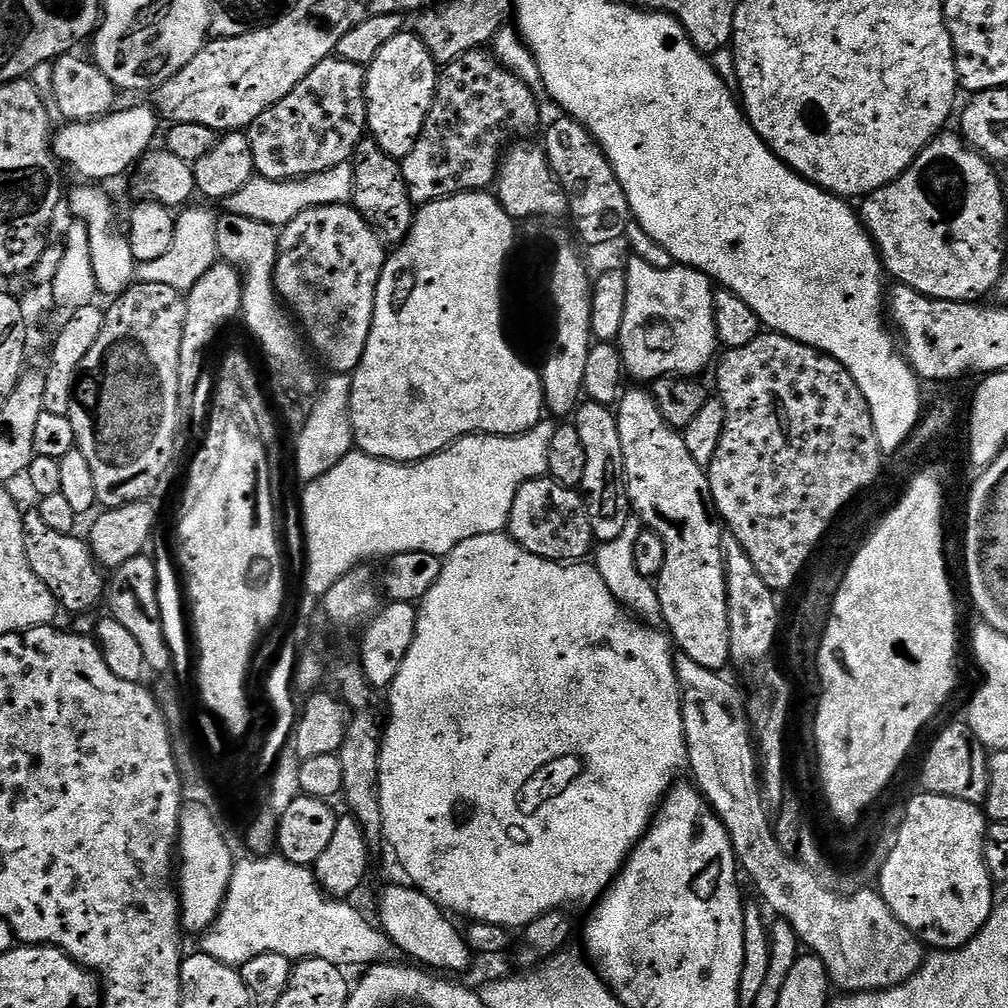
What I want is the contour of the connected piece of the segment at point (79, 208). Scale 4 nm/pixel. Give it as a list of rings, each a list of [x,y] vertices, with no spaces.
[[[92,182],[77,183],[77,188],[72,193],[67,193],[66,208],[73,213],[75,219],[81,220],[88,227],[90,234],[90,258],[94,262],[94,278],[96,279],[96,291],[101,297],[115,298],[121,296],[127,288],[132,287],[136,280],[138,263],[131,253],[127,235],[118,233],[112,229],[112,223],[116,216],[112,213],[112,200],[103,192],[103,187]]]

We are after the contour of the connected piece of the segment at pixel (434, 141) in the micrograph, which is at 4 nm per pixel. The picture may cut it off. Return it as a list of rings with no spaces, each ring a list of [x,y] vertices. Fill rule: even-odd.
[[[488,50],[467,52],[454,62],[443,65],[438,72],[436,97],[422,126],[422,134],[417,138],[414,150],[410,150],[410,154],[402,161],[406,190],[413,205],[433,204],[436,200],[444,200],[460,192],[491,189],[506,145],[513,138],[527,137],[524,135],[540,120],[540,108],[533,94],[531,87],[525,85],[511,70],[504,68]]]

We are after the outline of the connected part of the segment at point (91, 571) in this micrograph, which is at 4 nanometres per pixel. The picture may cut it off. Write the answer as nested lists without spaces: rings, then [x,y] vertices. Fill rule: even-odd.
[[[25,511],[24,518],[24,545],[26,558],[30,562],[30,570],[42,578],[42,582],[54,594],[57,605],[68,612],[88,614],[96,603],[103,601],[106,596],[106,576],[98,567],[95,556],[87,539],[79,535],[50,530],[46,522],[42,522],[39,511]]]

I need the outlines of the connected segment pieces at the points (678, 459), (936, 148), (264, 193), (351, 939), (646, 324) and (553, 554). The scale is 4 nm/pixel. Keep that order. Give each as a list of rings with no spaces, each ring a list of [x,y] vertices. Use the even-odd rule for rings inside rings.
[[[636,386],[633,392],[625,391],[614,408],[618,422],[618,438],[622,438],[624,485],[628,487],[628,503],[641,525],[657,532],[662,538],[662,546],[666,546],[666,562],[662,562],[662,570],[655,585],[658,598],[662,602],[664,622],[675,647],[683,655],[694,658],[698,666],[724,670],[724,667],[730,664],[732,655],[728,591],[724,577],[724,554],[720,551],[722,528],[714,519],[706,499],[708,474],[698,466],[698,462],[694,462],[694,458],[690,458],[690,450],[686,450],[683,435],[677,429],[671,428],[666,418],[662,418],[651,391],[644,389],[643,392],[640,388],[643,387]]]
[[[945,130],[936,136],[923,148],[914,158],[914,162],[907,170],[894,182],[882,186],[877,192],[871,192],[863,197],[864,212],[862,208],[862,223],[876,243],[876,250],[880,254],[880,263],[884,266],[884,271],[889,277],[893,276],[893,281],[905,284],[907,288],[912,288],[916,292],[921,292],[924,296],[929,296],[931,300],[954,300],[957,302],[980,302],[988,291],[995,289],[999,285],[1004,272],[1004,192],[1000,189],[1000,180],[996,177],[993,165],[987,156],[981,156],[970,147],[963,136],[955,131]]]
[[[351,163],[339,164],[322,174],[303,176],[297,180],[271,180],[265,176],[253,175],[252,180],[246,182],[242,190],[238,190],[238,194],[226,201],[226,208],[234,214],[242,214],[242,218],[254,218],[254,222],[271,224],[273,228],[280,230],[284,225],[294,222],[298,214],[311,208],[349,203],[353,186]]]
[[[252,854],[247,858],[249,860],[240,861],[239,859],[233,865],[231,880],[228,883],[227,894],[222,906],[216,915],[216,919],[214,919],[212,923],[212,927],[208,928],[207,931],[201,935],[200,940],[202,940],[202,944],[200,944],[200,948],[201,951],[205,952],[208,956],[214,958],[216,961],[220,961],[223,964],[230,965],[235,968],[239,968],[250,959],[266,953],[282,954],[284,957],[296,962],[302,959],[330,962],[331,965],[342,970],[348,970],[348,967],[350,966],[360,966],[362,964],[364,964],[363,966],[371,966],[374,964],[400,964],[405,961],[406,957],[403,950],[400,947],[395,946],[394,942],[373,923],[371,925],[366,920],[365,916],[351,905],[352,903],[349,901],[333,900],[332,897],[327,897],[320,885],[316,883],[315,873],[307,865],[292,863],[287,860],[286,857],[279,854],[269,854],[267,856],[257,856]]]
[[[635,258],[629,260],[624,272],[628,287],[626,314],[622,314],[618,341],[625,373],[631,379],[633,376],[636,382],[651,382],[663,376],[699,377],[699,372],[708,363],[713,363],[718,349],[713,316],[713,281],[697,268],[655,268]]]
[[[551,478],[526,482],[514,494],[514,506],[510,506],[507,535],[530,554],[547,560],[580,562],[593,551],[594,537],[583,495],[577,489],[567,488]]]

